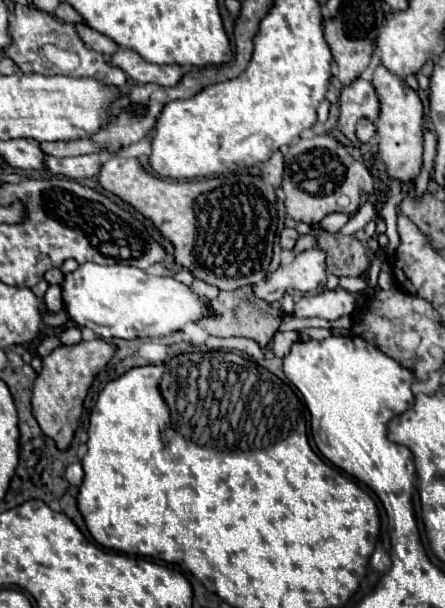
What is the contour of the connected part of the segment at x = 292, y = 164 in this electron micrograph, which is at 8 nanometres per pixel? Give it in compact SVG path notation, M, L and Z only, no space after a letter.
M332 135L302 137L298 139L298 143L292 143L284 153L284 205L294 221L318 223L330 213L344 211L344 207L338 203L342 195L346 197L346 213L352 215L360 207L360 191L364 191L368 183L374 187L370 169L364 163L356 161Z

